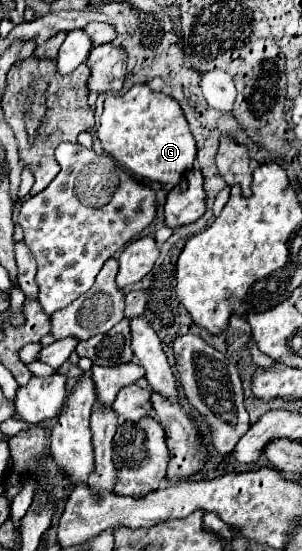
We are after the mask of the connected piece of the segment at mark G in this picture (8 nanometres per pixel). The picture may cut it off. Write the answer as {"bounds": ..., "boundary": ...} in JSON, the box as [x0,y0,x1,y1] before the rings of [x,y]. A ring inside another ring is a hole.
{"bounds":[97,84,197,188],"boundary":[[[135,84],[119,98],[109,96],[105,100],[97,138],[101,140],[103,150],[119,164],[129,168],[133,176],[159,182],[165,188],[187,188],[183,174],[185,170],[193,168],[197,148],[181,106],[171,96],[153,92],[147,84]]]}

